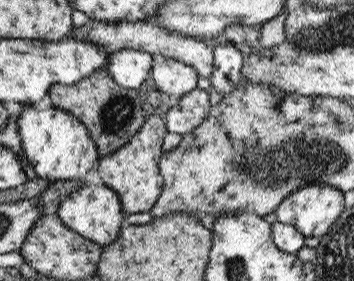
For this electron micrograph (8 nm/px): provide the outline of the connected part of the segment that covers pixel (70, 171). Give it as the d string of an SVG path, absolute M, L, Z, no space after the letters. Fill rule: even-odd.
M22 104L22 110L16 118L16 128L20 148L40 178L51 181L81 179L98 161L96 148L86 128L74 116L54 106L38 110L34 104Z

